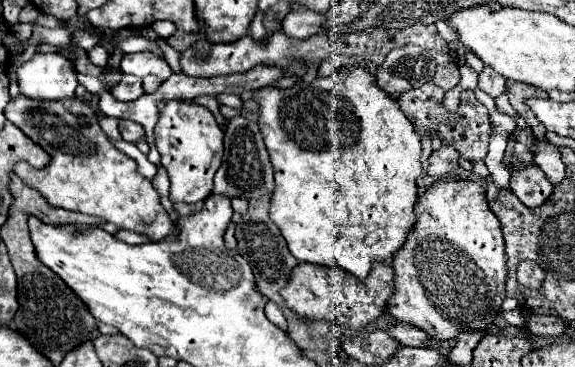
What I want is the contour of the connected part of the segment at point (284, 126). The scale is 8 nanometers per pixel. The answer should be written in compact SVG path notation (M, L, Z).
M357 64L355 66L345 66L343 72L337 70L331 76L319 74L313 82L295 84L295 86L291 86L287 90L275 88L275 86L265 86L263 90L257 90L253 94L253 100L259 106L259 120L257 122L261 126L261 136L263 136L263 142L267 146L267 152L269 152L269 158L271 158L271 166L273 166L273 176L275 176L275 190L271 194L269 216L277 224L277 228L281 230L283 238L287 240L287 246L289 246L291 254L299 262L341 266L343 270L347 270L349 274L357 276L359 280L367 278L373 262L375 260L391 260L395 250L399 250L403 246L403 242L407 238L407 232L415 224L413 206L417 202L415 180L421 174L421 162L419 162L421 142L419 142L419 134L415 132L413 124L407 120L407 116L399 108L399 102L395 98L391 98L387 92L383 92L381 88L377 88L375 76L369 70L365 70L363 66L357 66Z

